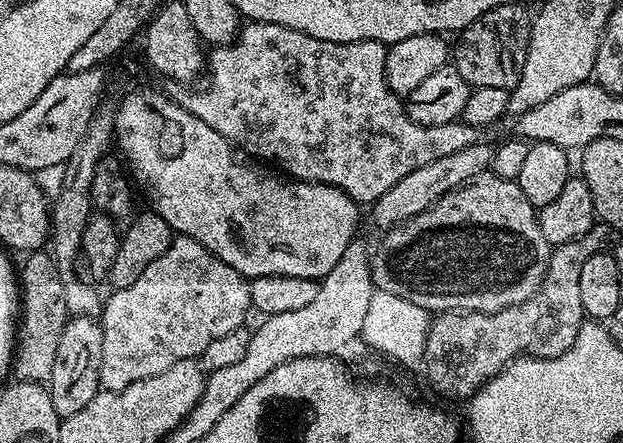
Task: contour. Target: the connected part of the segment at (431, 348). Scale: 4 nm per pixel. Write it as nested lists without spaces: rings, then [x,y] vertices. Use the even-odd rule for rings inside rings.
[[[594,225],[581,238],[552,247],[549,267],[541,286],[527,300],[494,314],[467,310],[441,312],[430,321],[421,366],[429,386],[445,398],[468,400],[516,358],[561,356],[579,334],[587,315],[579,300],[579,271],[592,254],[606,249],[604,225]]]

